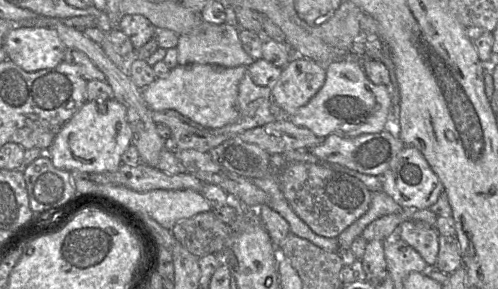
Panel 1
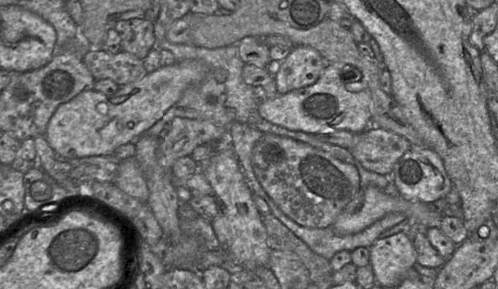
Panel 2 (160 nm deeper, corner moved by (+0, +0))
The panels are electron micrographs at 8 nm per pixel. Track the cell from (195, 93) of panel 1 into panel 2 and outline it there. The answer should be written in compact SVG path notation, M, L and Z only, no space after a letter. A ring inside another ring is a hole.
M184 60L160 67L143 78L120 86L112 95L87 90L61 104L50 118L45 138L61 160L113 155L116 148L137 138L159 121L190 86L199 84L209 71L200 60Z

